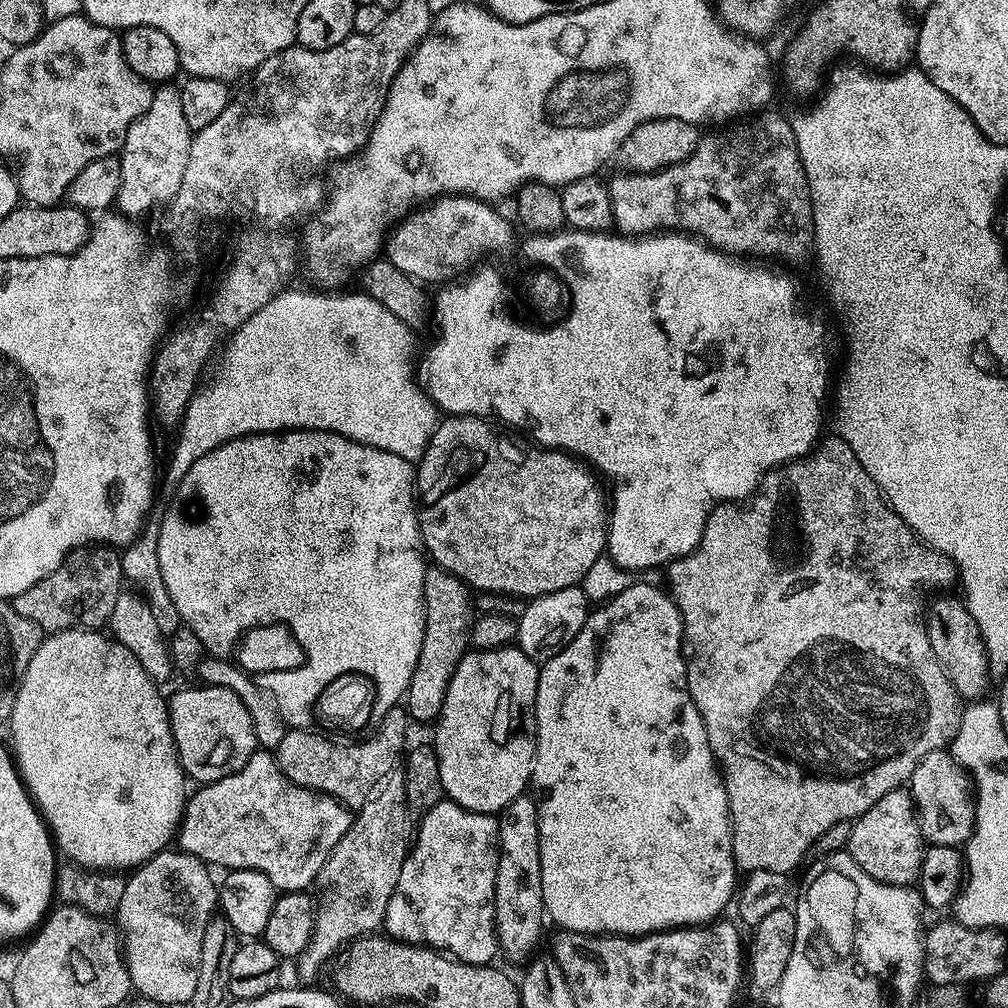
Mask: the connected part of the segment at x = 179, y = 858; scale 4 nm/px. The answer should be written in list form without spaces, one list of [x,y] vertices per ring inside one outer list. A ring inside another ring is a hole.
[[[183,850],[172,851],[159,852],[125,879],[122,902],[118,902],[114,913],[122,937],[124,965],[128,968],[133,989],[143,999],[153,1000],[162,1006],[187,1005],[194,998],[194,990],[198,986],[198,966],[202,962],[202,934],[218,908],[218,884],[208,873],[211,872],[209,865]]]

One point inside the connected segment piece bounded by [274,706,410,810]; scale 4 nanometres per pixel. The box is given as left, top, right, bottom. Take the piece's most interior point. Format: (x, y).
(350, 772)

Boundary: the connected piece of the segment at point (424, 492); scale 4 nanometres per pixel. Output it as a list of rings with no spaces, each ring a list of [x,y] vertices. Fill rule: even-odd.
[[[449,415],[447,418],[441,419],[436,425],[436,432],[430,438],[430,442],[426,446],[424,451],[424,457],[418,462],[418,467],[414,472],[414,484],[418,489],[418,515],[420,518],[420,539],[422,541],[422,547],[430,557],[431,563],[435,567],[443,568],[446,572],[452,572],[460,580],[464,581],[468,585],[469,589],[475,590],[477,593],[499,593],[511,598],[535,598],[537,596],[549,596],[552,592],[567,592],[575,589],[577,585],[581,583],[586,574],[586,570],[590,570],[590,566],[594,566],[594,562],[598,562],[606,552],[606,545],[608,543],[608,525],[610,523],[610,508],[606,503],[606,492],[600,489],[600,484],[597,473],[593,471],[591,467],[585,461],[569,454],[560,451],[558,448],[546,448],[543,446],[531,446],[532,448],[523,448],[520,444],[511,444],[506,437],[500,436],[500,432],[496,428],[491,428],[488,425],[487,419],[479,416],[454,416]]]

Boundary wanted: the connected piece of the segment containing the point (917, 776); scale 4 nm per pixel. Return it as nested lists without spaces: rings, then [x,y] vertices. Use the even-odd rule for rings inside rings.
[[[951,751],[926,754],[914,770],[910,781],[912,801],[916,803],[918,826],[928,844],[938,846],[967,845],[976,831],[976,793],[974,781],[964,765],[956,761]]]

